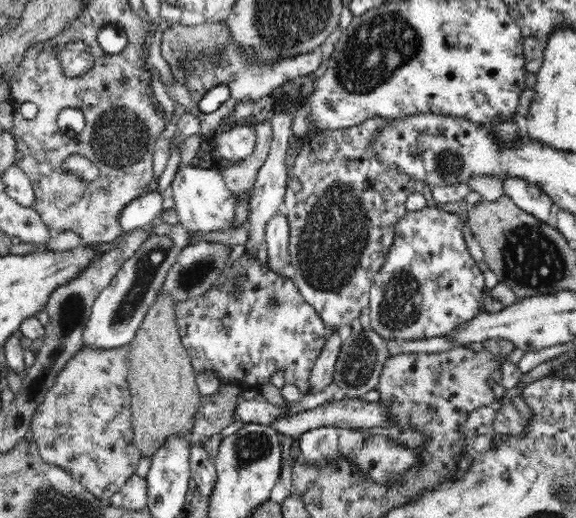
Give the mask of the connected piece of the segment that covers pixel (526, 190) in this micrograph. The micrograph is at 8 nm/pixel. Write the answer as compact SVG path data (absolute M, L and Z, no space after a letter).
M506 179L503 181L503 188L505 194L523 212L534 216L544 224L549 223L553 201L540 187L522 179Z

